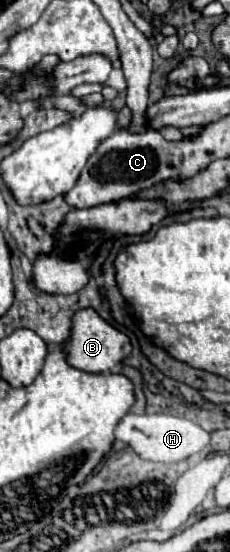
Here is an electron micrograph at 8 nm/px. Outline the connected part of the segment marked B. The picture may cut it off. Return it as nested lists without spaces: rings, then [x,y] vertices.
[[[93,308],[75,312],[71,340],[67,342],[67,362],[71,366],[83,372],[93,372],[93,374],[119,372],[123,368],[123,360],[131,354],[131,348],[133,346],[131,346],[129,336],[125,336],[115,326],[111,326],[107,320],[103,320]]]

